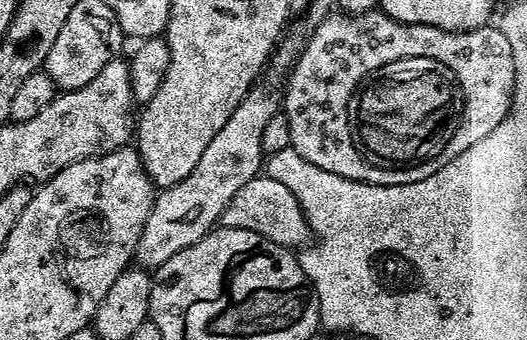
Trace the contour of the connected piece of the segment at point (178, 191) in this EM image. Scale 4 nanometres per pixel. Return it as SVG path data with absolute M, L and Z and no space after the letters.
M261 87L250 88L235 114L227 118L227 126L211 138L195 170L191 170L183 182L175 182L175 186L160 189L154 195L149 217L135 249L136 263L142 269L155 270L163 266L171 254L187 250L187 246L213 231L235 194L262 171L263 126L267 126L267 121L279 110L279 96L271 89Z

